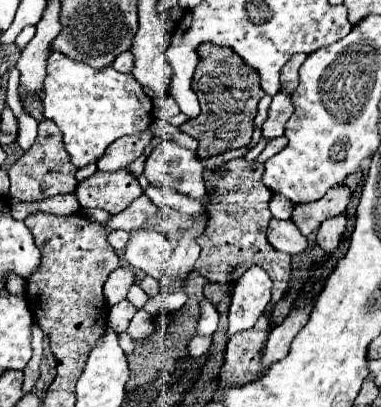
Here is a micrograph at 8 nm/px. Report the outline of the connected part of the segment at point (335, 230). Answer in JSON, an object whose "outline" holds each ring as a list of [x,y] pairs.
{"outline":[[[344,215],[328,219],[316,231],[316,241],[326,253],[334,253],[340,245],[340,237],[344,231],[346,231],[346,217]]]}

